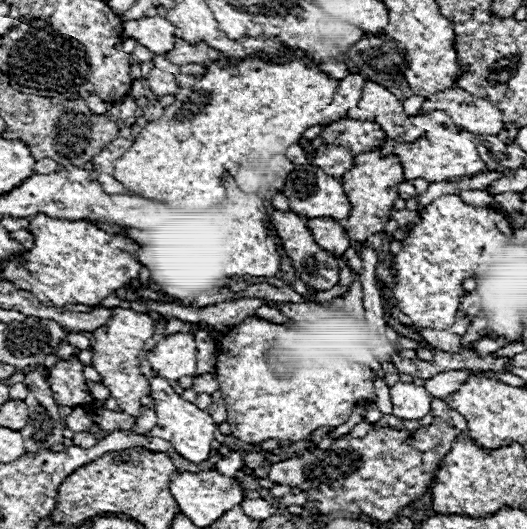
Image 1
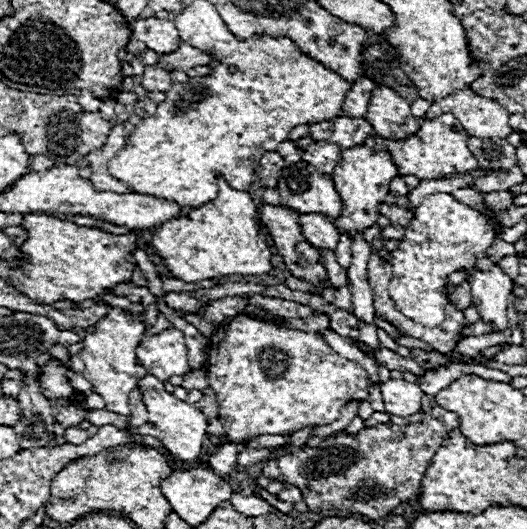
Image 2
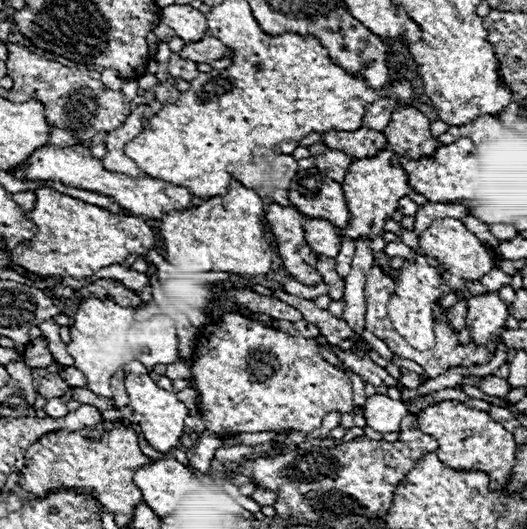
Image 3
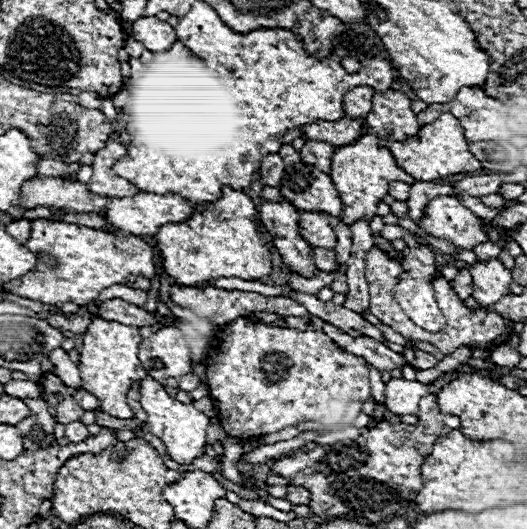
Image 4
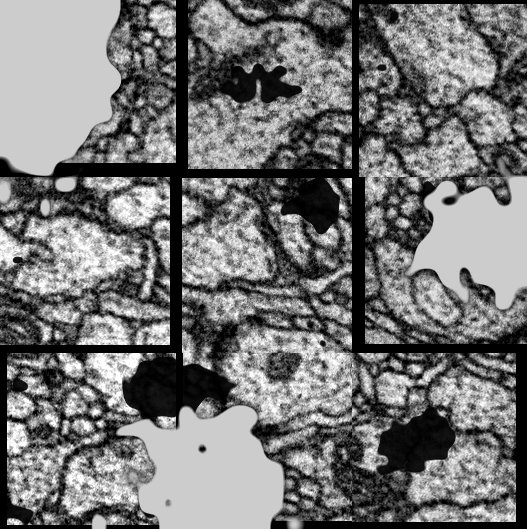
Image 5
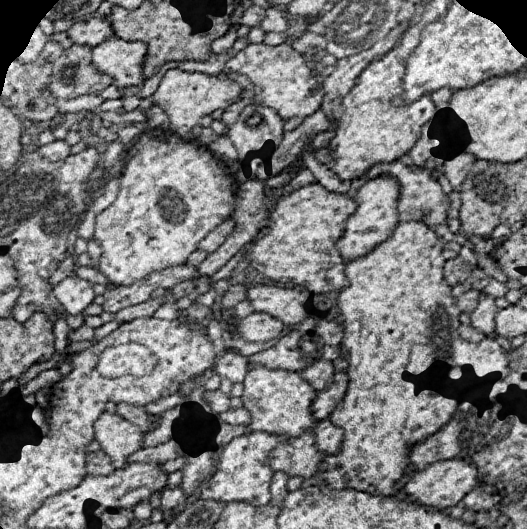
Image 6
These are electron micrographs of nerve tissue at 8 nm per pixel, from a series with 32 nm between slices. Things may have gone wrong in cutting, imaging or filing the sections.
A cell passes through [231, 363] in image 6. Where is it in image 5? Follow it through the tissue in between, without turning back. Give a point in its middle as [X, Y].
[374, 219]

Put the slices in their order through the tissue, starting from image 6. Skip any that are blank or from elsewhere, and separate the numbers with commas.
6, 5, 4, 3, 2, 1

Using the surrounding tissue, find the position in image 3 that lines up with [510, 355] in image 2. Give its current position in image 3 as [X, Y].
[496, 386]

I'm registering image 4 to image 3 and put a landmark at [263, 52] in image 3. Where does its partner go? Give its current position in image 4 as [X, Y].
[236, 54]

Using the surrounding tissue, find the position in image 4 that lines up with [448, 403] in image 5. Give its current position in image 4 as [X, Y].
[459, 410]

